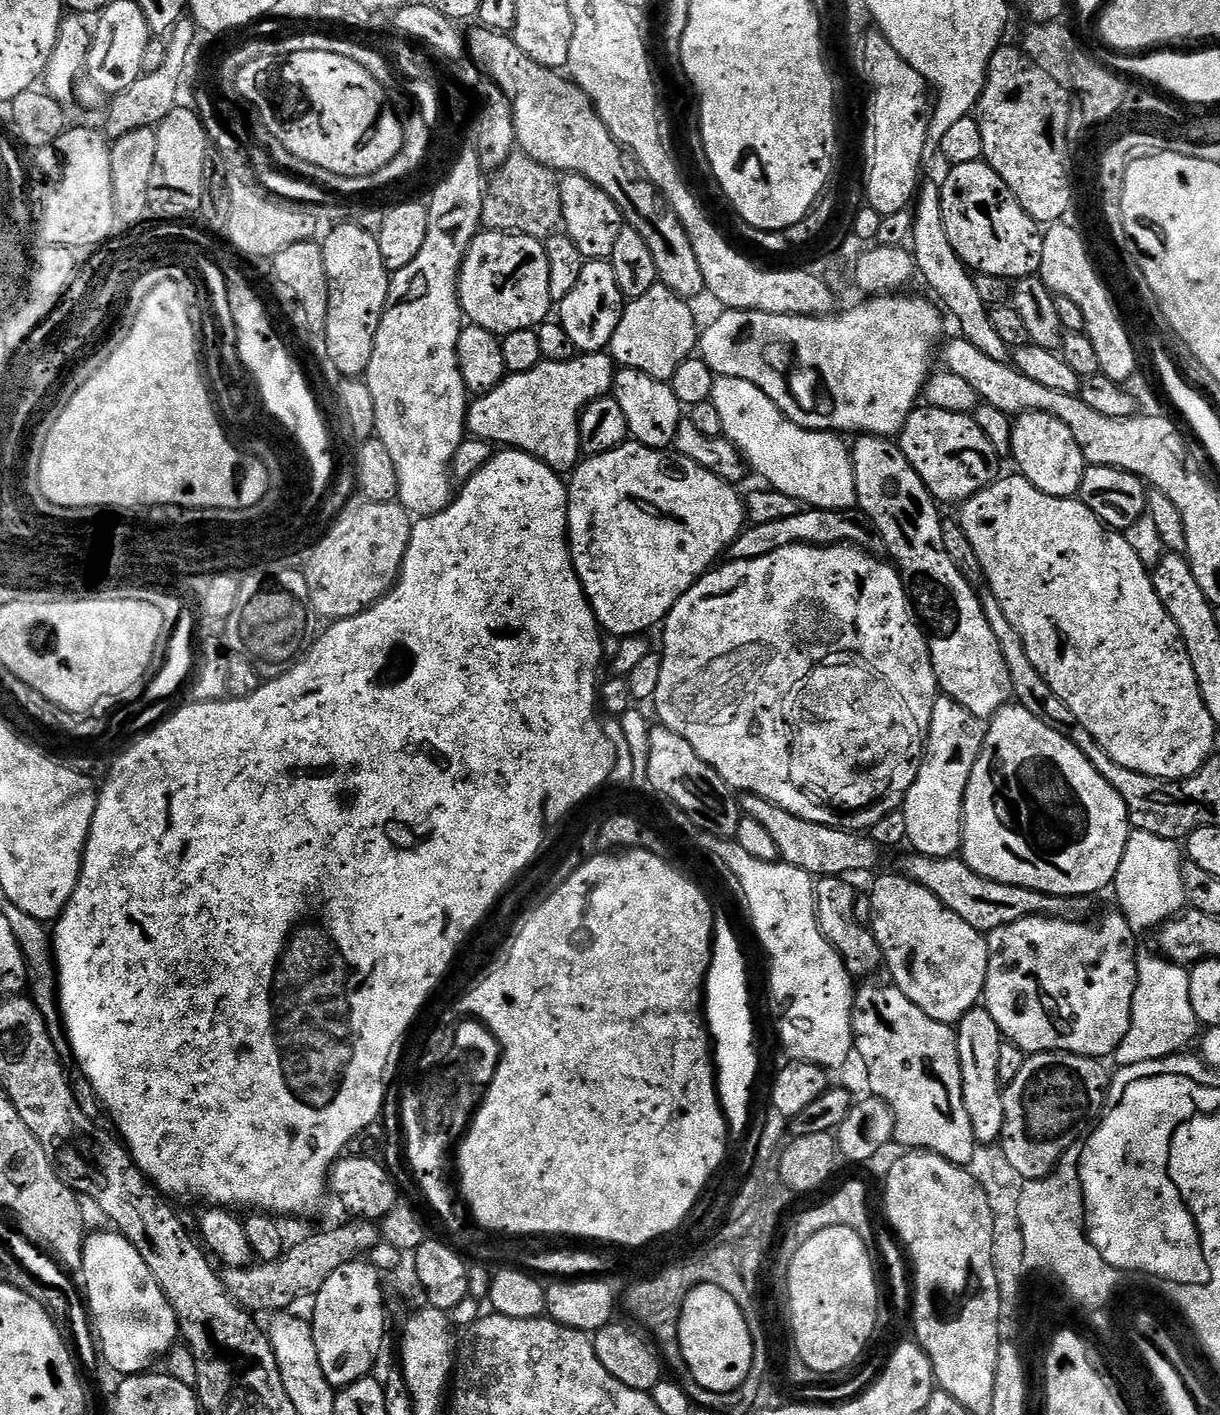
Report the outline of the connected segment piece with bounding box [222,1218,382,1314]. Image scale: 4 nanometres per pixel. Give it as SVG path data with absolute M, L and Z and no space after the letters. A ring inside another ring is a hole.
M371 1220L347 1221L341 1228L332 1228L329 1232L320 1232L301 1244L287 1249L278 1260L253 1263L251 1268L229 1268L222 1279L233 1300L248 1312L283 1313L292 1310L299 1300L311 1301L322 1290L326 1278L338 1270L338 1266L349 1264L352 1260L367 1257L382 1243L379 1223Z

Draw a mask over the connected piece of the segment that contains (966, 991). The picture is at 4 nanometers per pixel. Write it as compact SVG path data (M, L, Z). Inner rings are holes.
M895 874L896 876L880 876L876 880L876 885L870 889L872 898L872 923L870 925L872 932L876 935L878 946L884 955L884 964L886 972L890 977L891 983L902 990L902 994L906 994L906 998L910 998L910 1002L914 1002L914 1006L918 1006L926 1014L930 1014L930 1018L934 1018L943 1024L957 1025L961 1018L981 1003L984 995L984 987L986 986L986 974L988 973L988 941L985 933L974 930L974 926L962 922L962 918L958 918L958 914L954 914L954 910L950 910L946 906L942 906L942 902L938 902L938 898L934 894L930 894L930 890L926 890L922 886L918 886L914 881L909 880L903 874Z

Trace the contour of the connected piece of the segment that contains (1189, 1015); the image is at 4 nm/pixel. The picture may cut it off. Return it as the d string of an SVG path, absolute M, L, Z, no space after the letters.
M1159 954L1141 955L1136 961L1136 989L1132 1003L1132 1021L1126 1038L1114 1053L1117 1067L1138 1065L1139 1062L1164 1060L1183 1053L1188 1043L1198 1036L1198 1021L1190 1002L1189 969Z

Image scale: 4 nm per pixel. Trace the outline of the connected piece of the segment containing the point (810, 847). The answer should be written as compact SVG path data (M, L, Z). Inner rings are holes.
M743 793L739 797L740 811L744 816L754 818L770 838L774 838L774 846L778 846L780 860L794 866L813 878L822 876L847 877L848 872L868 872L880 864L882 850L872 840L871 835L859 832L848 832L844 828L822 826L818 822L806 822L806 818L798 818L798 814L790 814L790 810L782 810L782 806L774 806L774 802L766 802L766 798L758 798L758 794Z

